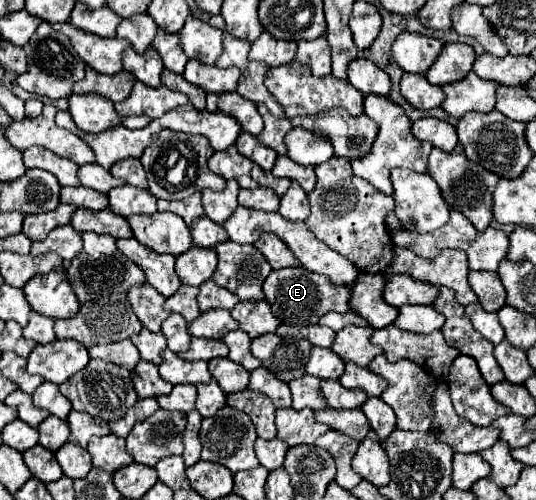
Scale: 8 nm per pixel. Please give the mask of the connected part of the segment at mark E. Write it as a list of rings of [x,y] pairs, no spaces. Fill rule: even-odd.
[[[302,267],[272,271],[264,281],[264,295],[272,307],[272,313],[284,325],[314,325],[328,311],[346,313],[350,309],[350,287],[334,285],[328,277]]]

